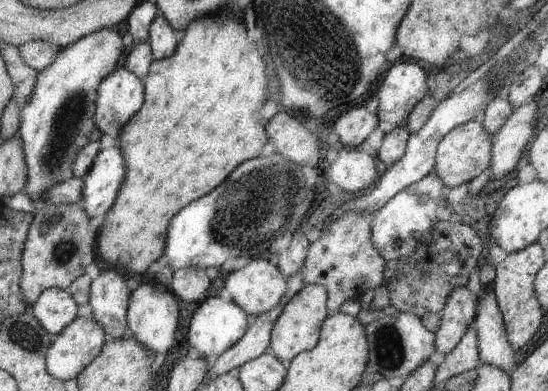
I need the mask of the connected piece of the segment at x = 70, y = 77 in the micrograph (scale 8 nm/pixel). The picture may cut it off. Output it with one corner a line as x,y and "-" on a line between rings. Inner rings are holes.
117,27
103,28
60,48
55,61
38,72
31,97
20,110
18,129
29,177
22,192
36,205
43,203
46,190
52,185
75,176
73,164
97,131
95,113
100,83
119,67
121,55
123,43

